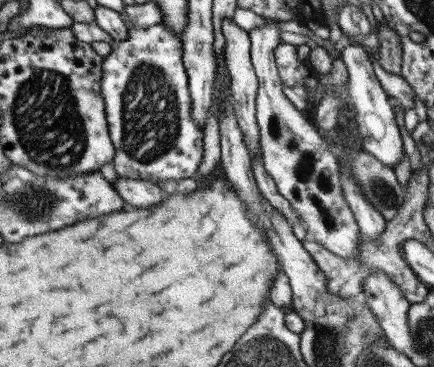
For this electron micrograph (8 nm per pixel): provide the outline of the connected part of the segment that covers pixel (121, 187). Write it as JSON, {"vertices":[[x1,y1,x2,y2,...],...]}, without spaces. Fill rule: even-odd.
{"vertices":[[118,177,113,183,114,191,127,206,146,208,158,204,167,194,156,183,132,178]]}

